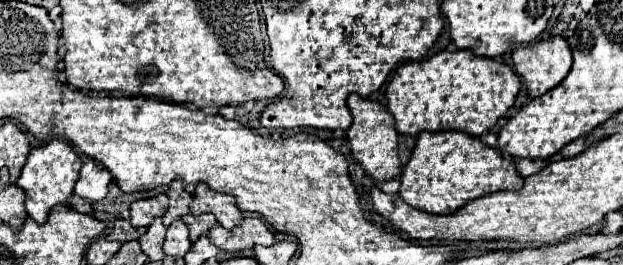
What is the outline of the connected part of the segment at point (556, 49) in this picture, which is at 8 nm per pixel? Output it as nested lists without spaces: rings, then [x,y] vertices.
[[[563,37],[517,47],[511,53],[515,71],[523,77],[529,97],[539,97],[557,87],[571,69],[571,49]]]

